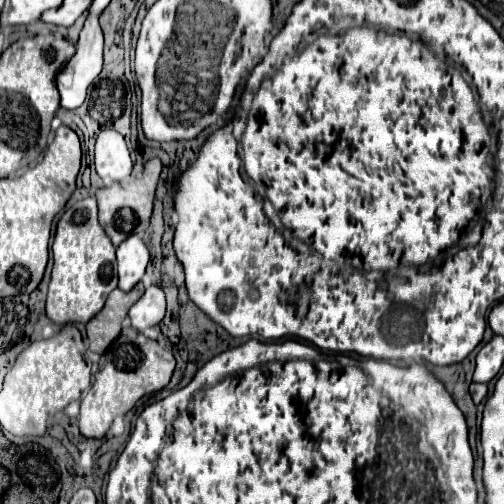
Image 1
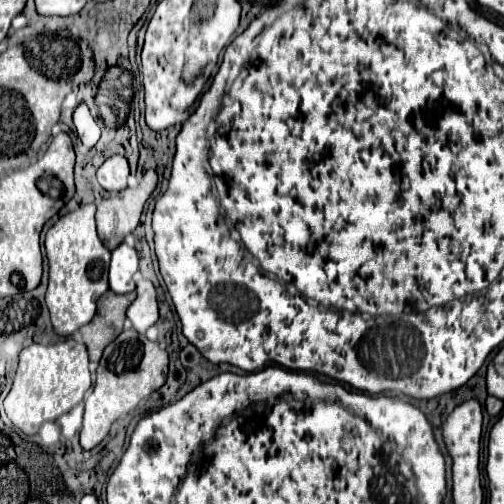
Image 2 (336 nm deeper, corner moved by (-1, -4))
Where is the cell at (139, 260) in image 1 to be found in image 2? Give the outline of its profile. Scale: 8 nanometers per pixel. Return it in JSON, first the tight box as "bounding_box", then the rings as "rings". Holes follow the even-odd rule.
{"bounding_box":[109,242,139,294],"rings":[[[125,242],[111,252],[111,266],[109,266],[109,288],[115,294],[127,294],[135,290],[135,272],[139,270],[139,256],[137,250],[127,246]]]}

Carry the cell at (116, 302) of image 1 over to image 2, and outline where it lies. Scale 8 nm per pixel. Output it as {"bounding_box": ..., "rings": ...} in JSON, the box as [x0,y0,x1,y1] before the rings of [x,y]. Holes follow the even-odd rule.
{"bounding_box":[79,290,135,370],"rings":[[[111,290],[105,292],[105,296],[101,296],[97,304],[95,318],[79,328],[81,340],[89,350],[91,370],[97,368],[105,346],[123,330],[125,312],[133,300],[135,300],[135,292],[131,294],[115,294]]]}

